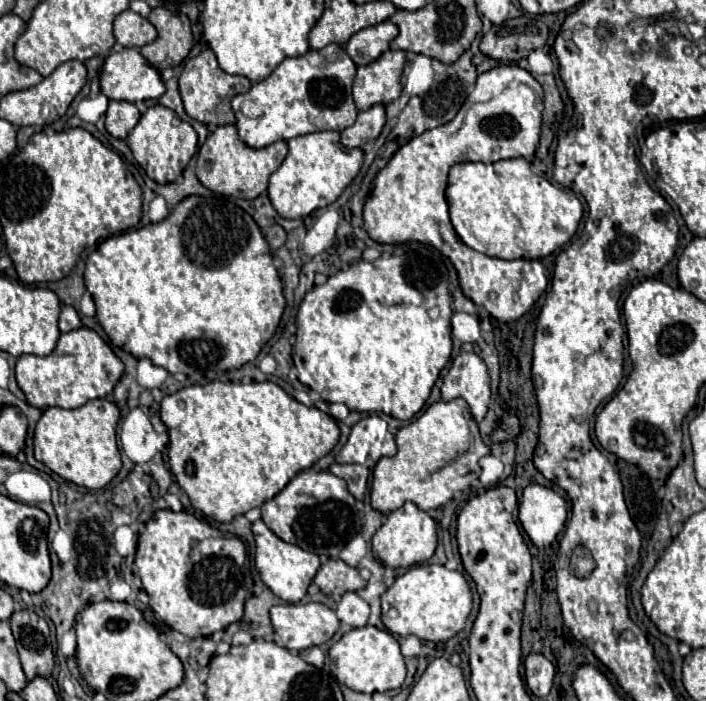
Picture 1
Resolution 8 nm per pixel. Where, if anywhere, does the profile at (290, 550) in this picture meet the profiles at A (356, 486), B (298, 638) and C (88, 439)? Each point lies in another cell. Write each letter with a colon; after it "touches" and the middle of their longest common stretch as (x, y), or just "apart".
A: apart
B: touches (292, 603)
C: apart

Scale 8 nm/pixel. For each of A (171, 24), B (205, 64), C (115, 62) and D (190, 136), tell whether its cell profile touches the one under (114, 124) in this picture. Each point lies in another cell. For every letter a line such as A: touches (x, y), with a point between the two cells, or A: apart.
A: apart
B: apart
C: touches (121, 100)
D: touches (133, 127)

